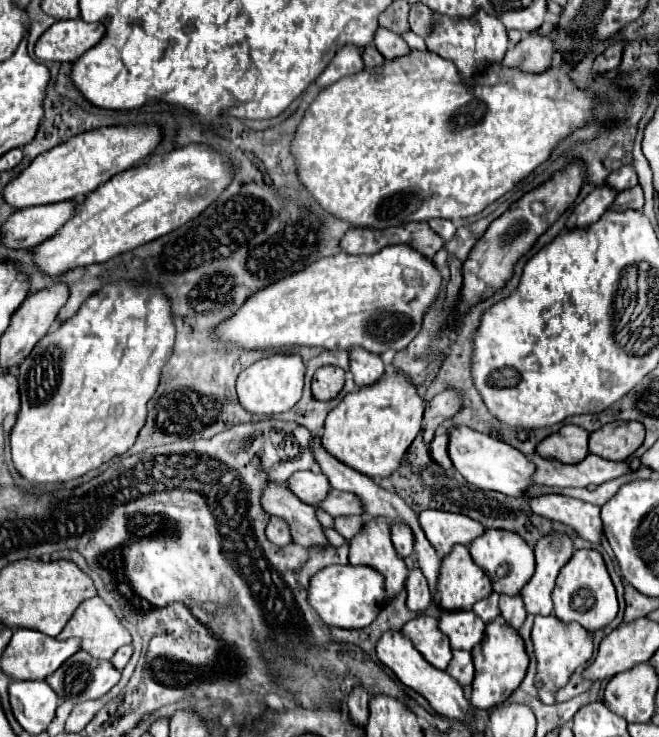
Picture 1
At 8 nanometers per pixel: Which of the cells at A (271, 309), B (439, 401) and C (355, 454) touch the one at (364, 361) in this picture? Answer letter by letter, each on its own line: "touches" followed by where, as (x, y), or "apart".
A: touches (364, 349)
B: apart
C: touches (375, 381)

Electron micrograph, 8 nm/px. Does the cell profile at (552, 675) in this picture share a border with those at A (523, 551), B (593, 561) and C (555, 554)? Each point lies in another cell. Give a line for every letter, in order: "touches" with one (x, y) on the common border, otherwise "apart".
A: apart
B: touches (572, 622)
C: touches (543, 615)

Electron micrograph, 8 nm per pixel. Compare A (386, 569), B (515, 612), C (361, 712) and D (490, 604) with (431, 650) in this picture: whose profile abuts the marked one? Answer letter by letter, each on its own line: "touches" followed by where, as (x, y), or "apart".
A: apart
B: apart
C: apart
D: apart

